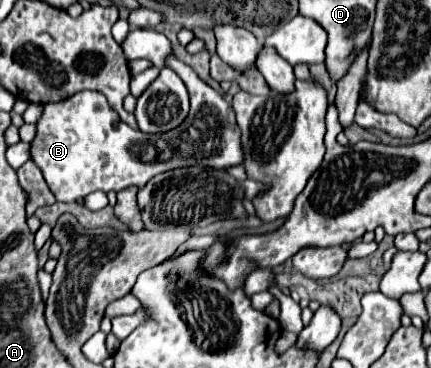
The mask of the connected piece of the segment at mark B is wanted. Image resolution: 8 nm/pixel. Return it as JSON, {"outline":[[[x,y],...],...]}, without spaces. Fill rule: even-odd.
{"outline":[[[169,57],[167,65],[179,73],[179,77],[183,79],[191,95],[191,111],[187,119],[177,129],[167,133],[147,135],[147,133],[141,133],[139,129],[131,129],[109,107],[107,99],[95,91],[81,91],[65,101],[43,105],[43,115],[37,123],[37,135],[31,143],[31,159],[43,171],[43,177],[57,201],[65,201],[65,203],[77,201],[79,197],[85,197],[93,191],[107,193],[107,191],[121,191],[131,185],[143,187],[151,177],[177,167],[199,165],[199,167],[213,167],[213,169],[229,169],[243,163],[243,145],[239,141],[239,127],[235,125],[235,113],[231,105],[223,99],[223,95],[219,95],[213,87],[201,81],[197,73],[177,57]]]}

